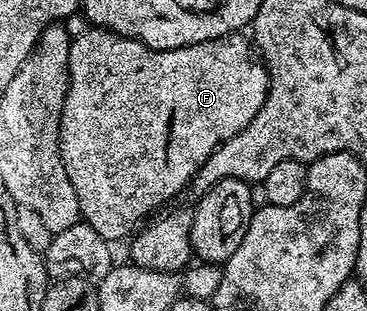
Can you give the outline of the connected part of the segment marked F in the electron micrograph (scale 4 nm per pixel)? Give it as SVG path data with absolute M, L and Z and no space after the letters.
M90 26L88 30L82 35L74 34L69 45L69 84L61 110L61 160L67 177L71 181L71 189L75 189L81 219L94 230L99 238L104 241L112 241L111 239L123 238L125 234L128 236L134 230L133 223L140 224L146 217L164 208L166 206L164 203L168 199L175 198L180 191L182 194L188 188L193 174L203 165L203 161L207 161L207 157L211 157L213 151L216 151L231 137L238 135L253 120L269 92L269 75L265 71L265 64L260 58L255 57L250 40L246 36L244 39L244 34L241 33L224 35L218 39L170 51L156 51L142 43L140 39L129 39L126 35L116 35L113 31L106 31L103 27Z

